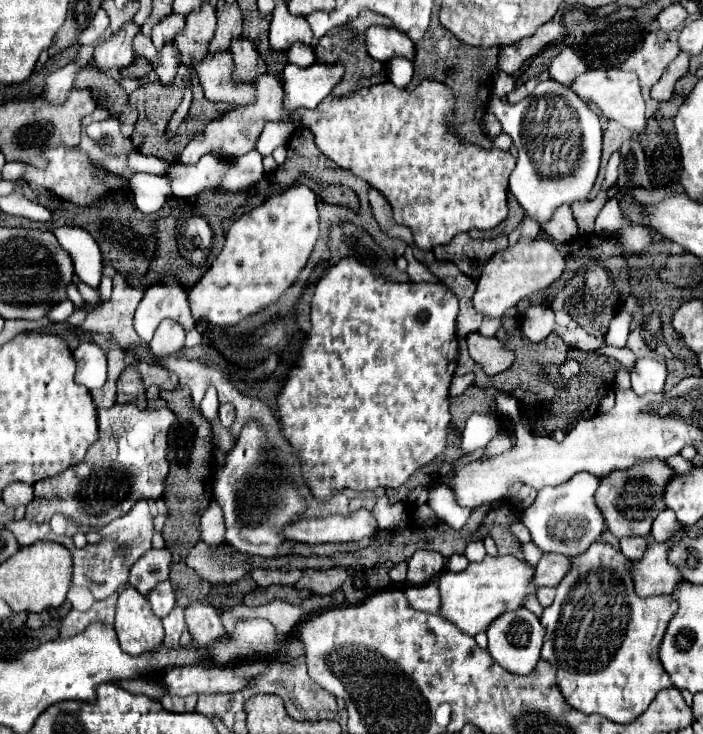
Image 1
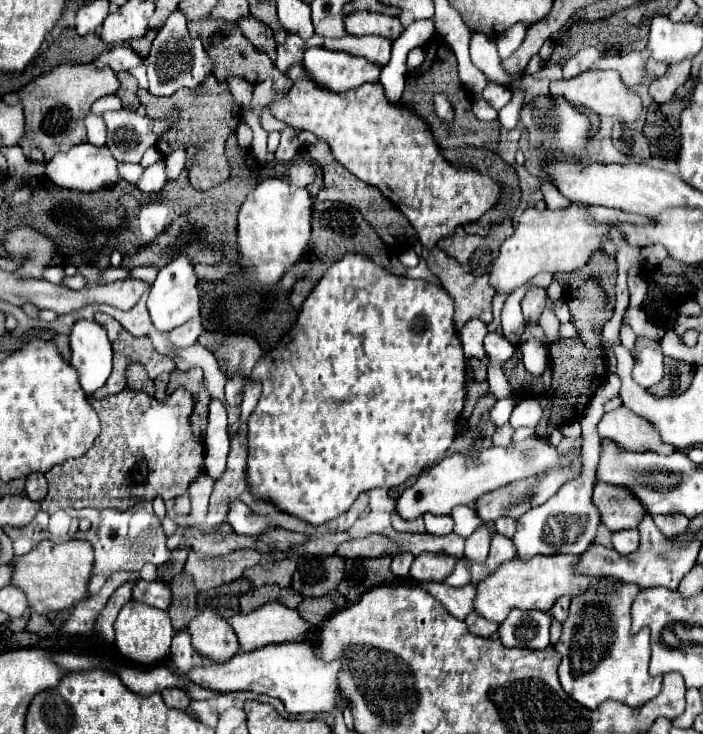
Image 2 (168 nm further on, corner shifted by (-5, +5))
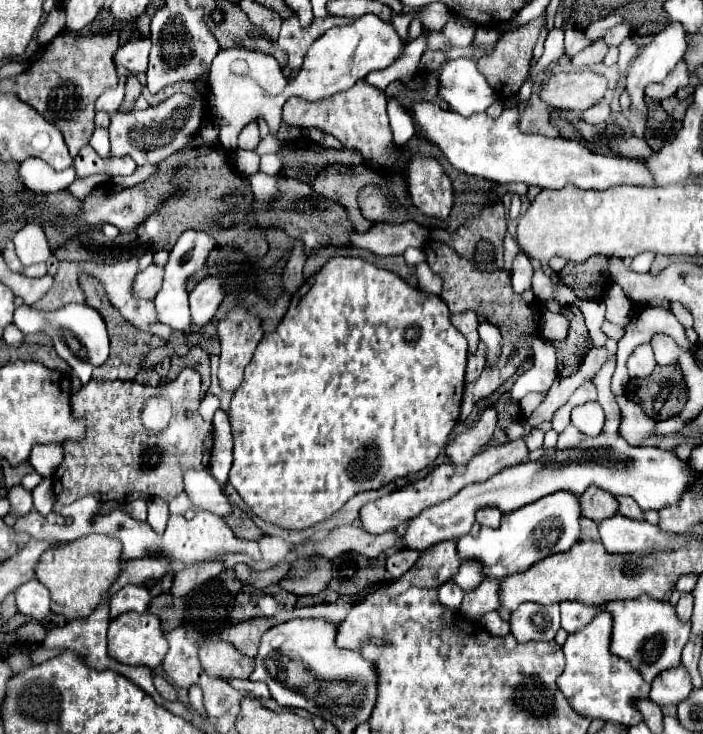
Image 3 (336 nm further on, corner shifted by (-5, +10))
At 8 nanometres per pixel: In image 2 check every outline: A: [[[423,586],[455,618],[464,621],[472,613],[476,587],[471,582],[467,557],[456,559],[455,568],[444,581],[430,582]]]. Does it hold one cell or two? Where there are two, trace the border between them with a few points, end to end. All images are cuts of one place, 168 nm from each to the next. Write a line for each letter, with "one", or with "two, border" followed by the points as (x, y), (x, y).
A: two, border (443, 581), (450, 586), (463, 586), (470, 582)

